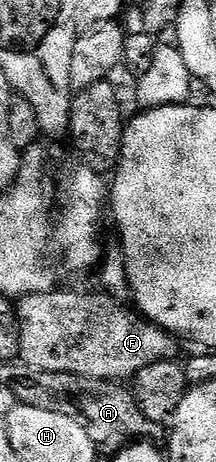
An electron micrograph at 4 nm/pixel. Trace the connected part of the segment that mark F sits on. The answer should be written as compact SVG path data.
M57 289L46 293L21 295L16 303L16 316L20 319L19 358L33 371L58 371L113 381L135 380L137 373L146 369L146 365L167 359L175 360L180 351L179 345L176 344L179 343L177 336L159 324L152 323L139 310L127 306L127 302L105 293L83 295L80 291Z

